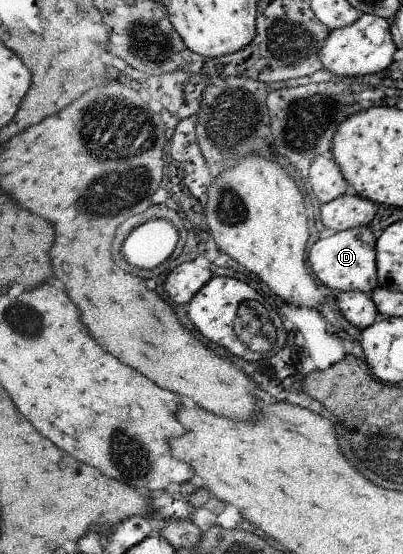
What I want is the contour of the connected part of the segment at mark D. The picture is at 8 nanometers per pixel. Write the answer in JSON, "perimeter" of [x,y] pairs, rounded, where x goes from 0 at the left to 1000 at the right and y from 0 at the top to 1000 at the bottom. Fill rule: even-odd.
{"perimeter":[[[913,408],[826,419],[772,446],[772,484],[816,520],[921,532],[940,518],[935,431]]]}

